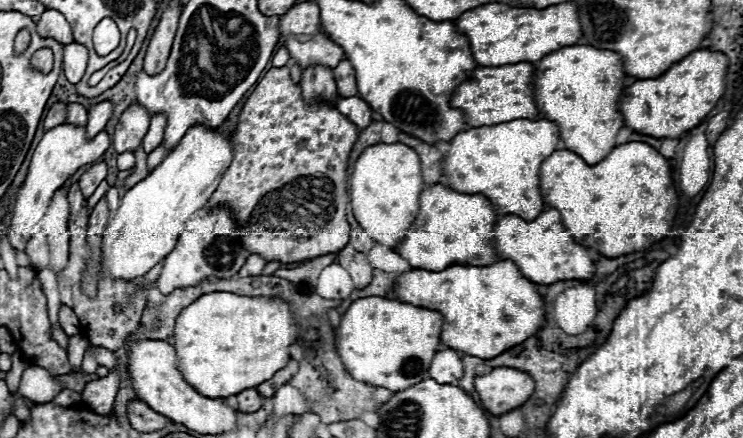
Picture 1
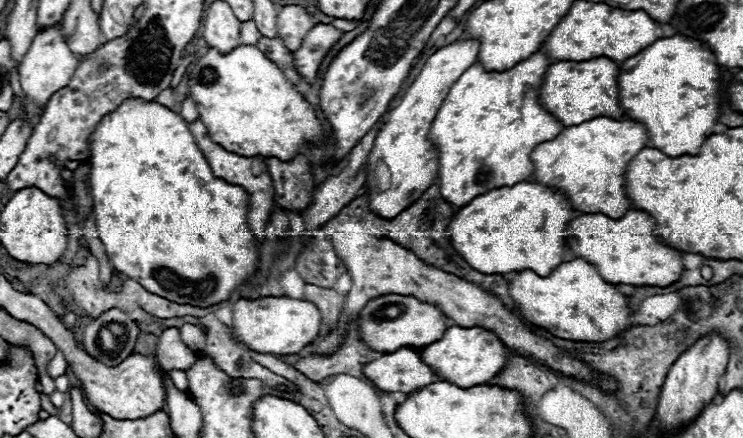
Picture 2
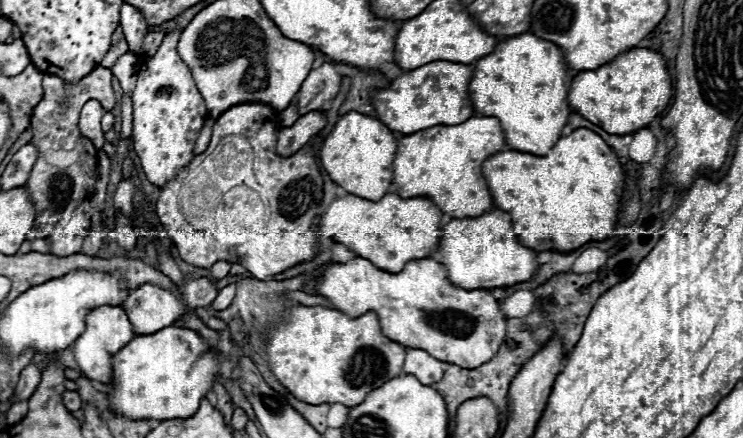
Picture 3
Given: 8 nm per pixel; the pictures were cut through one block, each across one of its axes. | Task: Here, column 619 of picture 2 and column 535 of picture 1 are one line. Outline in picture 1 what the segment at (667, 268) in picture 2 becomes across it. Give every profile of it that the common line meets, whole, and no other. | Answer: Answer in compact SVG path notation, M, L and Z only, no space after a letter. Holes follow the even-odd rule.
M546 210L534 220L524 220L512 214L504 216L494 228L494 246L502 260L512 260L534 284L590 280L596 274L596 260L590 258L588 248L576 244L576 240L568 234L558 210Z

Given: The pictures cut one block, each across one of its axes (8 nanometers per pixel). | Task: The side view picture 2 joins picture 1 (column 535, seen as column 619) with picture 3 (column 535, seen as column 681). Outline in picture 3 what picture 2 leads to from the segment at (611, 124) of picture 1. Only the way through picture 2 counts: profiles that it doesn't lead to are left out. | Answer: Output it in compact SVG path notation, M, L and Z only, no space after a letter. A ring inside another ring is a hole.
M518 34L502 40L492 54L474 64L470 96L474 98L478 116L494 116L500 120L510 150L548 156L560 140L572 112L566 100L572 78L562 48L534 34Z

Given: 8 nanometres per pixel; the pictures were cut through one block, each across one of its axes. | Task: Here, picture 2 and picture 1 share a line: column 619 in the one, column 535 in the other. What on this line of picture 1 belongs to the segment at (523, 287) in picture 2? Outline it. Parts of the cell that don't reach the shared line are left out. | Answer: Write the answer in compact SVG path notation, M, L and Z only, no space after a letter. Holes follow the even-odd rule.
M510 260L488 266L450 266L444 272L412 270L396 278L392 294L400 302L440 312L444 316L440 342L478 358L494 358L502 354L502 350L522 344L534 336L546 320L542 296Z

